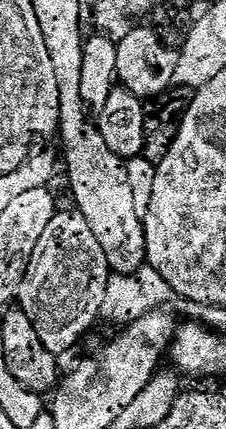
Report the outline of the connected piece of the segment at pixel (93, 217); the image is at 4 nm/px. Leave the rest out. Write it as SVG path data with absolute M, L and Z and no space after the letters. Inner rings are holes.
M84 118L80 119L75 126L63 125L60 130L61 138L66 145L66 174L70 177L70 190L74 193L73 205L84 214L84 219L92 228L92 235L95 236L95 243L101 257L106 259L107 267L115 275L137 275L143 269L146 260L146 237L142 231L143 215L140 213L140 202L134 199L134 186L126 175L123 160L108 150L108 145L104 144L104 138L98 129L93 128L91 123L89 126Z

